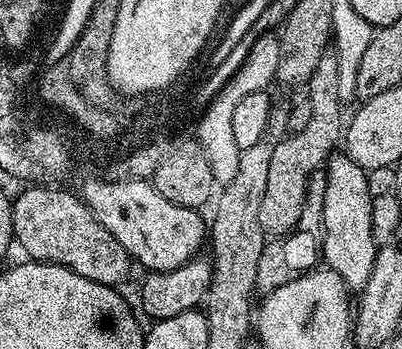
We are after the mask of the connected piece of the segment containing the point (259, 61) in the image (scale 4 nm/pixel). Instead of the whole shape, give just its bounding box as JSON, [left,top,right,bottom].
[197,32,281,186]

